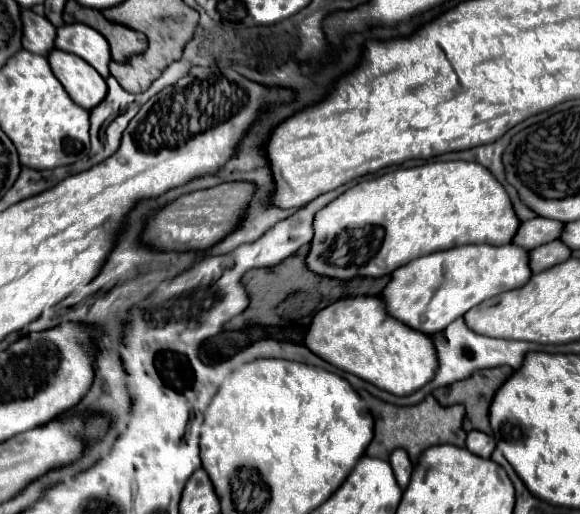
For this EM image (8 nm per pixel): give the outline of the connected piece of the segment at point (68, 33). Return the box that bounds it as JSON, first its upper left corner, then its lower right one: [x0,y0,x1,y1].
[56,23,110,79]

